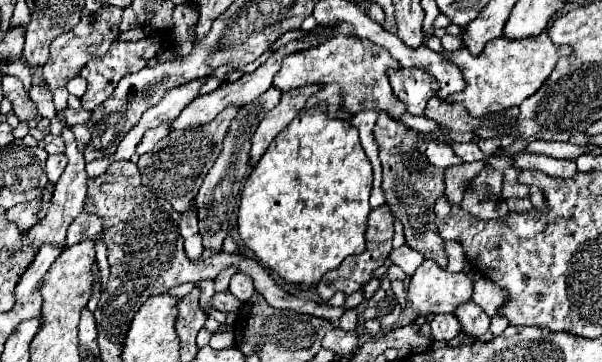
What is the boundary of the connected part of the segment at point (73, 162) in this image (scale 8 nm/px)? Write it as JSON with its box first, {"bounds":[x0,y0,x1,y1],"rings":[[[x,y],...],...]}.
{"bounds":[26,126,88,248],"rings":[[[66,126],[64,128],[64,132],[62,132],[62,138],[66,140],[66,156],[68,156],[68,166],[66,166],[66,170],[64,170],[64,174],[60,176],[60,180],[58,180],[58,184],[56,184],[56,188],[54,188],[54,196],[52,196],[52,200],[50,200],[50,208],[48,208],[48,214],[46,214],[46,218],[44,220],[40,220],[34,228],[30,228],[28,232],[26,232],[26,240],[30,240],[36,248],[40,248],[42,246],[42,242],[52,242],[52,244],[64,244],[64,240],[66,240],[66,230],[68,230],[68,226],[70,226],[70,222],[82,212],[82,206],[84,206],[84,198],[86,198],[86,180],[88,180],[88,174],[86,174],[86,170],[84,170],[84,166],[86,166],[86,162],[84,162],[84,156],[82,156],[82,152],[76,148],[76,140],[74,140],[74,134],[70,132],[70,128]]]}

